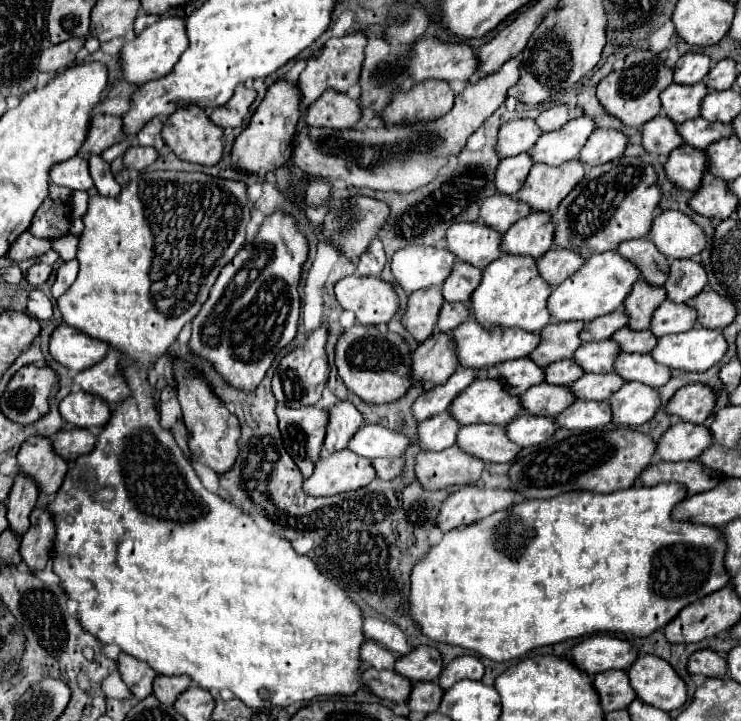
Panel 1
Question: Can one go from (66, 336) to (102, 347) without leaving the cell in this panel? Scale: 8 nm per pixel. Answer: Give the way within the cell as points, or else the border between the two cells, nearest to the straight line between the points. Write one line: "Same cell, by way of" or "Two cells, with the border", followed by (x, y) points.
Same cell, by way of (76, 348)

